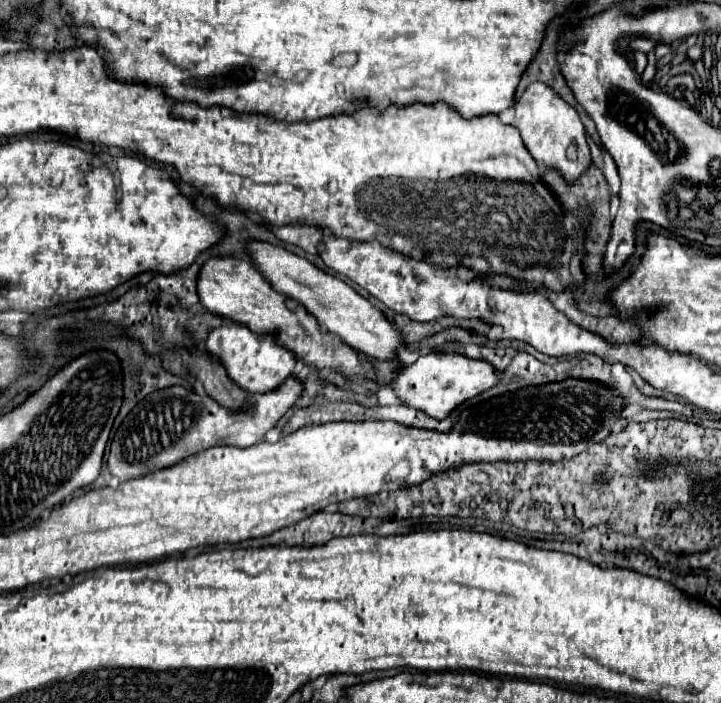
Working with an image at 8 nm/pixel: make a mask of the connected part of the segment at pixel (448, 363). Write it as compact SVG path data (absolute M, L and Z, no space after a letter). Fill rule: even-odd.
M430 352L420 356L412 364L400 364L396 368L396 378L392 380L394 392L400 402L422 410L430 418L446 418L464 400L492 388L496 384L496 370L486 360L472 360L462 354Z

